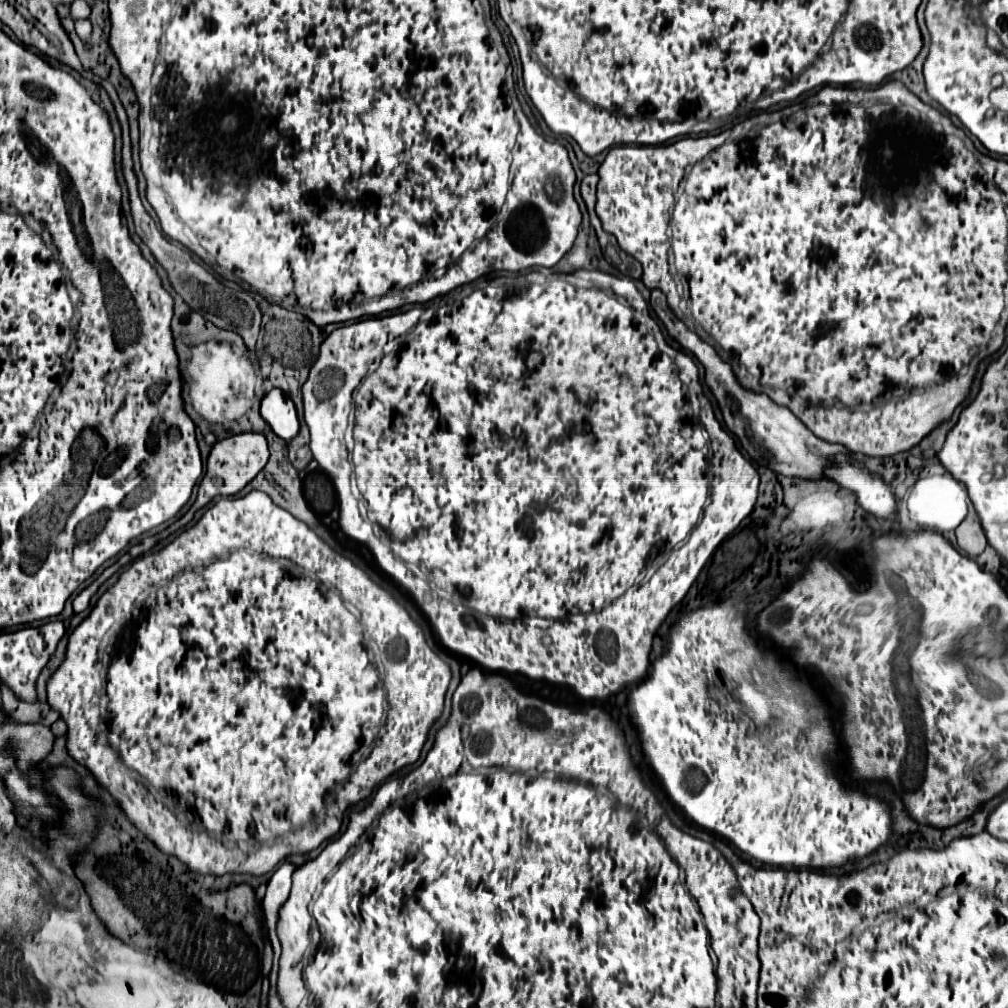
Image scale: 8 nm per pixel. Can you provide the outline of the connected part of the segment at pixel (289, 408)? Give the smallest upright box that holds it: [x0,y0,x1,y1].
[261,388,299,440]

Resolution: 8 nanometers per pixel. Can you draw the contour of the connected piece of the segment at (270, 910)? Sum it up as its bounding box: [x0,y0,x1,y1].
[263,864,295,926]

